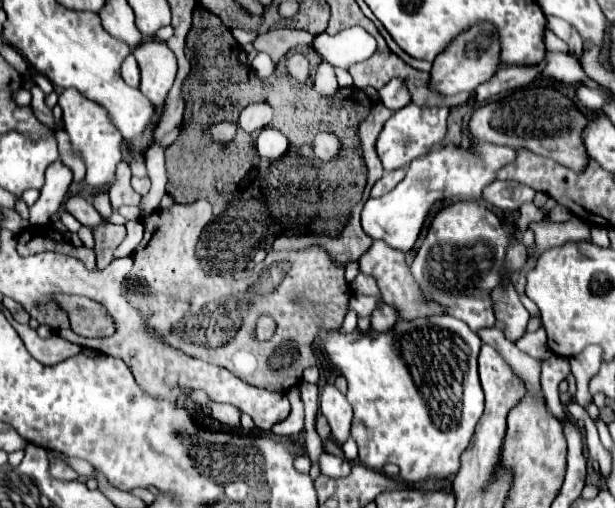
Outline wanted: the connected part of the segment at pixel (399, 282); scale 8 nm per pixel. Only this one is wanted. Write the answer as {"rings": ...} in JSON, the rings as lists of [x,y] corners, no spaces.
{"rings":[[[375,242],[361,258],[359,258],[359,272],[369,274],[377,280],[377,286],[383,294],[383,302],[397,310],[397,320],[417,320],[419,316],[443,316],[443,308],[439,304],[423,304],[423,296],[419,296],[419,284],[411,276],[411,270],[405,262],[405,254],[399,250],[389,248],[383,242]]]}

